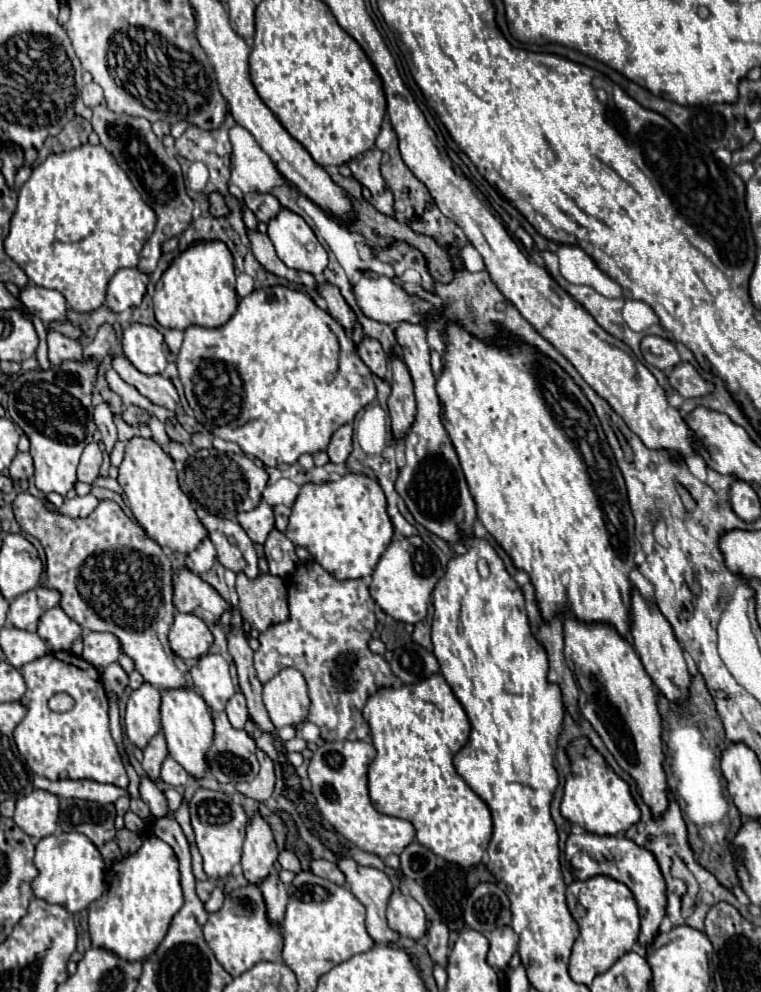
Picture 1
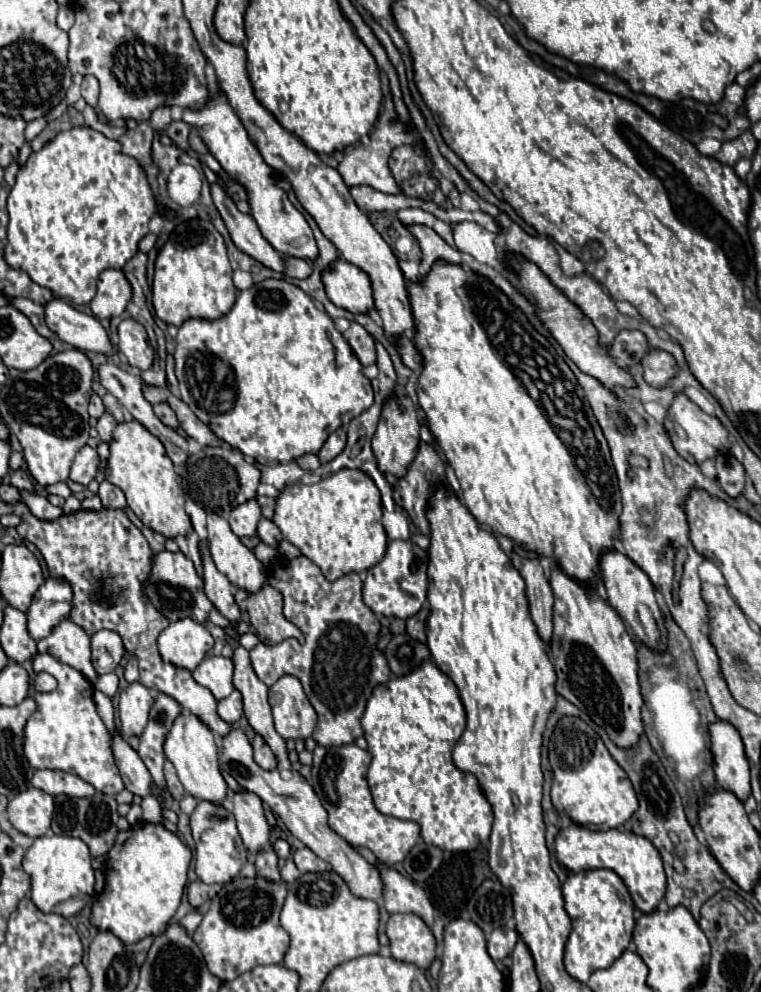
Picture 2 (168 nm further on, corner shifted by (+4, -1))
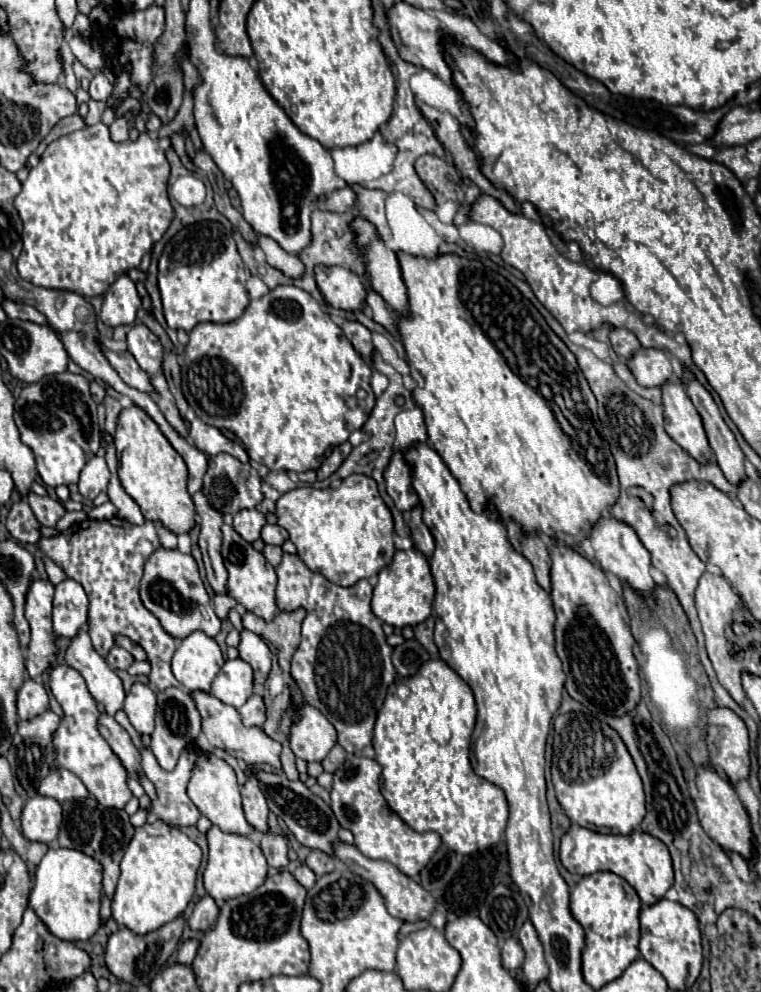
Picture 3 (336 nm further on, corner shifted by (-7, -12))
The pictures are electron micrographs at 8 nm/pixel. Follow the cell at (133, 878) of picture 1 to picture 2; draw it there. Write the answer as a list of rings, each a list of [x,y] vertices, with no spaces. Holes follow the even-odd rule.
[[[140,821],[120,831],[104,863],[106,885],[94,899],[92,925],[112,931],[120,941],[136,943],[146,935],[158,935],[174,917],[184,887],[192,853],[188,845],[160,823]]]

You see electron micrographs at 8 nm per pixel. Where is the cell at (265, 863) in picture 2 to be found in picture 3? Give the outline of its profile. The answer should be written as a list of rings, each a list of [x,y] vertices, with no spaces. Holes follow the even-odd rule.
[[[263,834],[261,838],[261,850],[267,858],[267,864],[271,868],[283,870],[289,866],[289,858],[287,858],[287,838],[285,836],[277,836],[277,834]]]

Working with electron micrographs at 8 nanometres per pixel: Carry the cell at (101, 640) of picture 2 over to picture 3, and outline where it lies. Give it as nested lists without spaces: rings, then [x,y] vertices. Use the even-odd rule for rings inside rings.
[[[113,646],[107,654],[107,664],[113,668],[113,670],[127,670],[131,664],[133,664],[133,656],[121,648],[121,646]]]

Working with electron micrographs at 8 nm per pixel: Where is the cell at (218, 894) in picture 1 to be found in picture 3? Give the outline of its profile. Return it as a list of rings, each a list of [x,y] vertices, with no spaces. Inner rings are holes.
[[[189,938],[189,940],[185,940],[185,942],[179,946],[177,962],[179,962],[179,964],[191,964],[191,962],[193,962],[193,956],[197,954],[199,944],[201,944],[201,942],[199,942],[197,938]]]

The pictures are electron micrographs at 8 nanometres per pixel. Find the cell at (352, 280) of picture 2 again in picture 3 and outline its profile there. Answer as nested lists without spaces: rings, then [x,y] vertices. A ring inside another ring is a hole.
[[[317,266],[315,280],[325,300],[333,308],[341,308],[347,312],[363,310],[367,300],[367,286],[359,274],[343,266],[333,266],[333,268]]]

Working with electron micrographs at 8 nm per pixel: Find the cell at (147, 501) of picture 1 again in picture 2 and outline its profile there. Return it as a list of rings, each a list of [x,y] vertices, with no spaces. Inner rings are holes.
[[[136,419],[116,423],[110,441],[110,457],[104,469],[106,481],[120,487],[128,499],[128,507],[148,525],[152,531],[164,537],[186,535],[192,529],[190,517],[184,511],[184,493],[178,487],[174,465],[166,455],[164,445]]]

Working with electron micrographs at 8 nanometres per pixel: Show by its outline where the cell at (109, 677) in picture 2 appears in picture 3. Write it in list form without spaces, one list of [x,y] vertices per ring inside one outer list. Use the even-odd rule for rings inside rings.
[[[119,710],[119,712],[115,714],[115,720],[117,720],[117,722],[131,734],[135,746],[141,750],[145,776],[155,784],[157,800],[151,804],[151,810],[153,810],[153,812],[149,812],[149,816],[147,816],[149,822],[155,822],[157,818],[161,818],[163,822],[167,822],[167,824],[171,824],[171,826],[193,826],[193,824],[197,822],[197,818],[201,816],[201,812],[197,810],[197,806],[195,806],[195,804],[189,800],[189,796],[187,796],[187,782],[189,782],[189,778],[191,778],[191,770],[193,770],[193,756],[185,750],[185,752],[179,756],[179,762],[177,762],[177,766],[175,766],[173,772],[165,772],[165,770],[161,770],[157,764],[147,764],[147,748],[141,746],[141,742],[139,742],[139,734],[137,734],[135,728],[131,726],[129,718],[125,716],[125,712]]]

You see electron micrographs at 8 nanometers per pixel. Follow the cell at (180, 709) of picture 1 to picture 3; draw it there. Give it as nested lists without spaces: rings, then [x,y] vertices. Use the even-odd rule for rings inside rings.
[[[213,752],[205,754],[203,758],[197,758],[197,764],[193,766],[193,776],[187,786],[187,794],[193,800],[193,804],[199,808],[201,814],[205,814],[215,826],[219,826],[223,832],[235,832],[235,834],[251,834],[253,828],[247,824],[241,808],[241,794],[235,770],[221,758],[215,758]]]

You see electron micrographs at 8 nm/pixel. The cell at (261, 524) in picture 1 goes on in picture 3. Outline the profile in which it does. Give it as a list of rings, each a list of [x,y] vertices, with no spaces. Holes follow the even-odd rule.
[[[241,510],[233,518],[233,528],[247,542],[255,542],[261,536],[263,526],[265,526],[265,516],[259,510]]]

